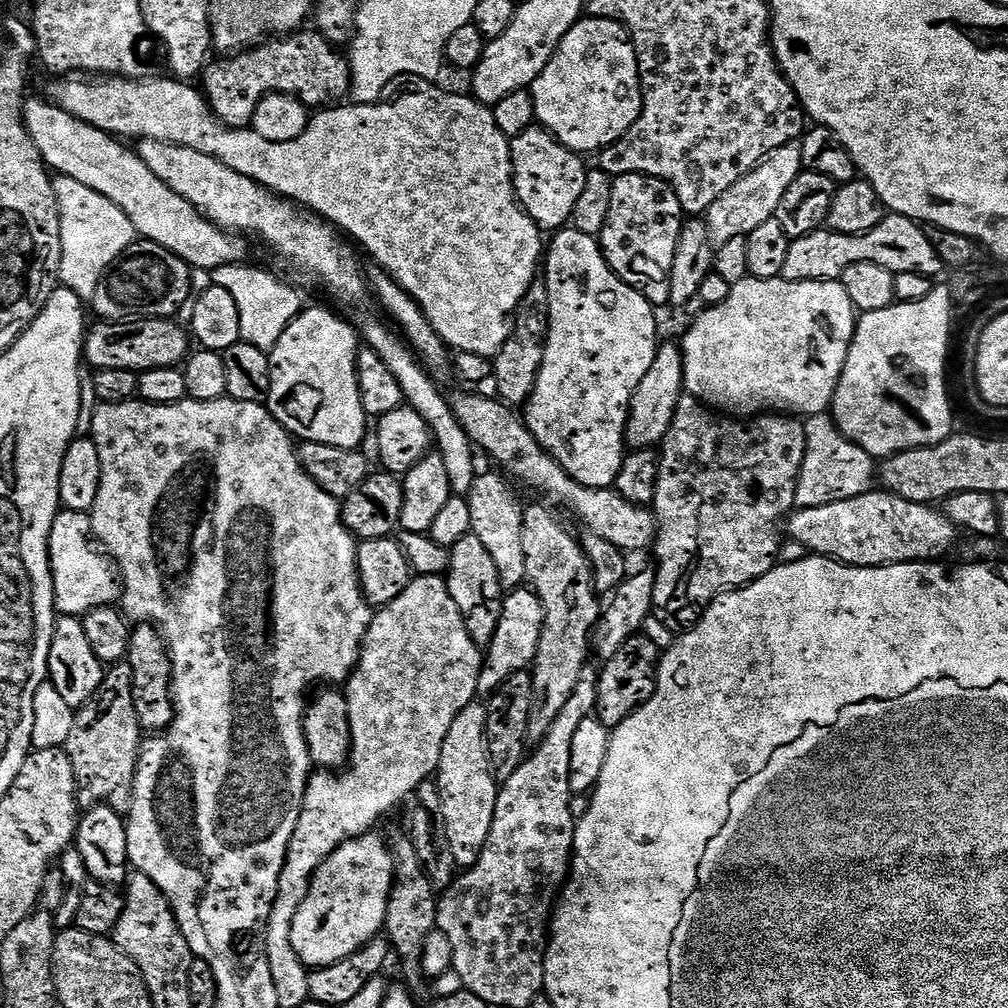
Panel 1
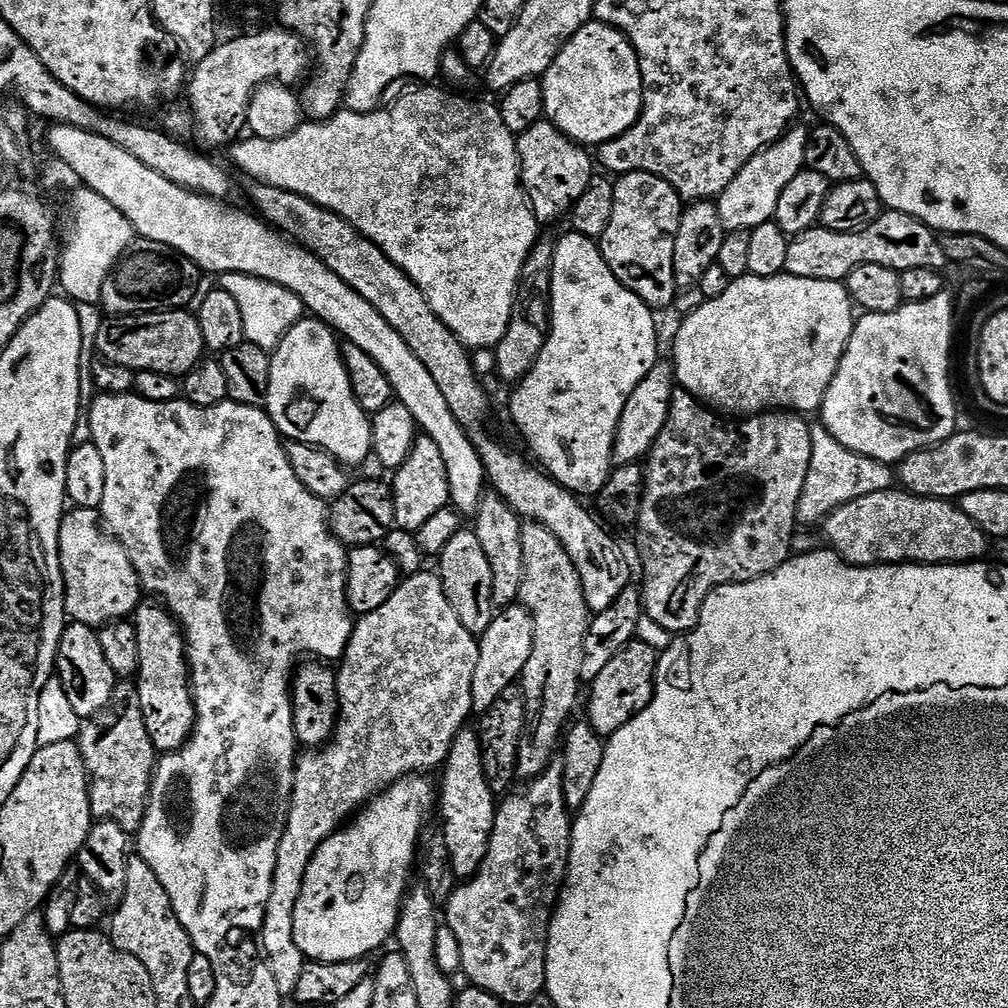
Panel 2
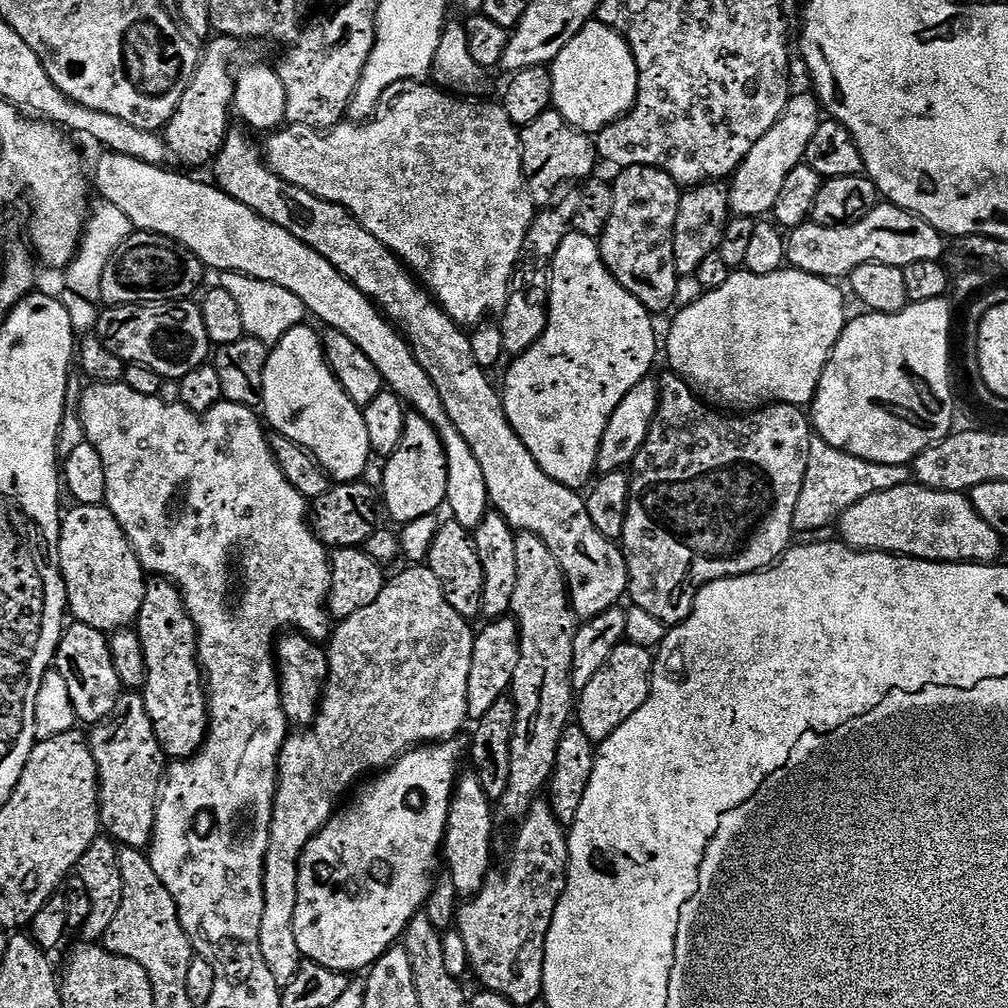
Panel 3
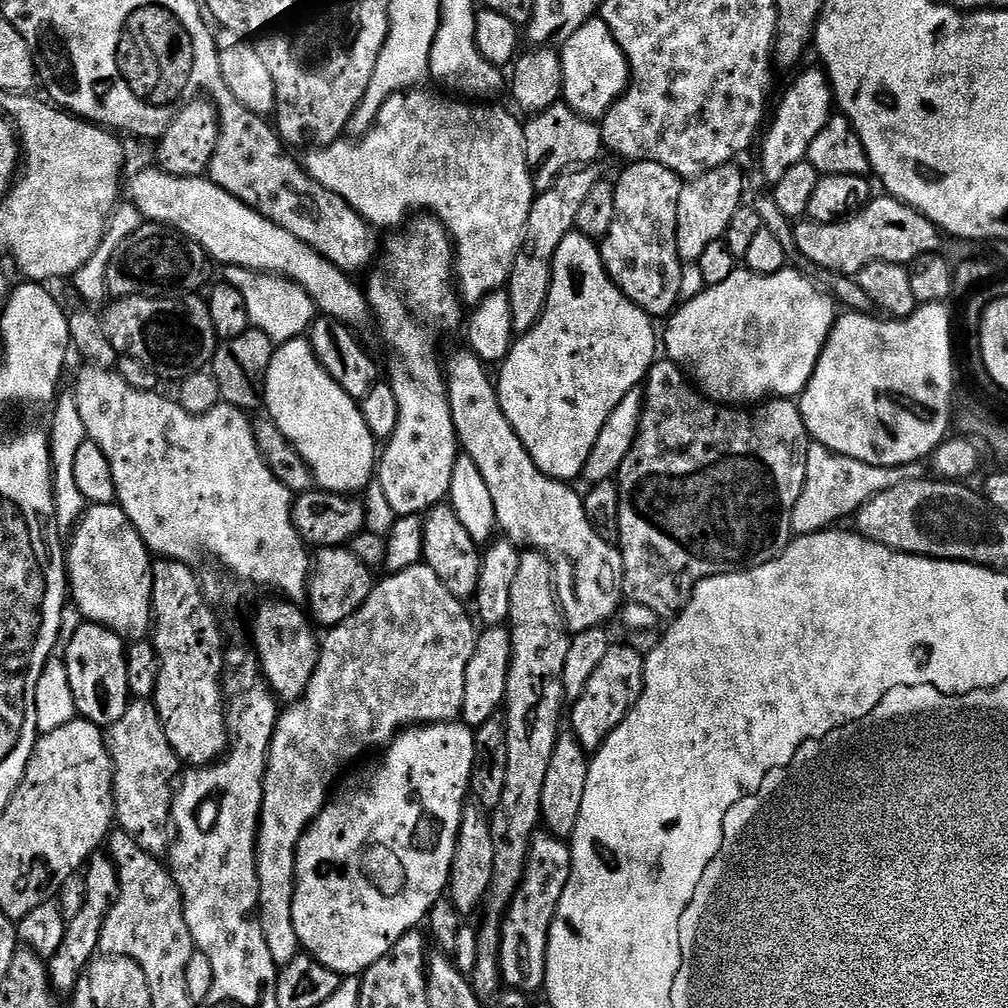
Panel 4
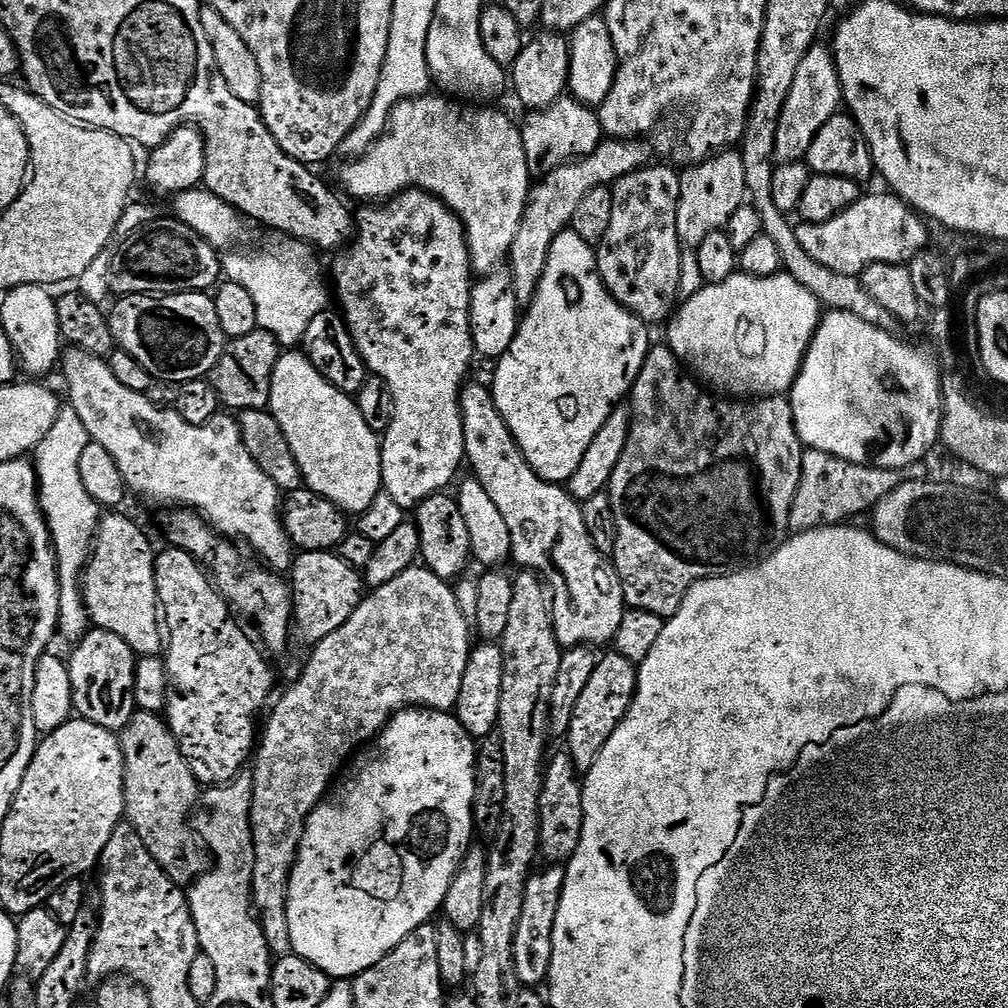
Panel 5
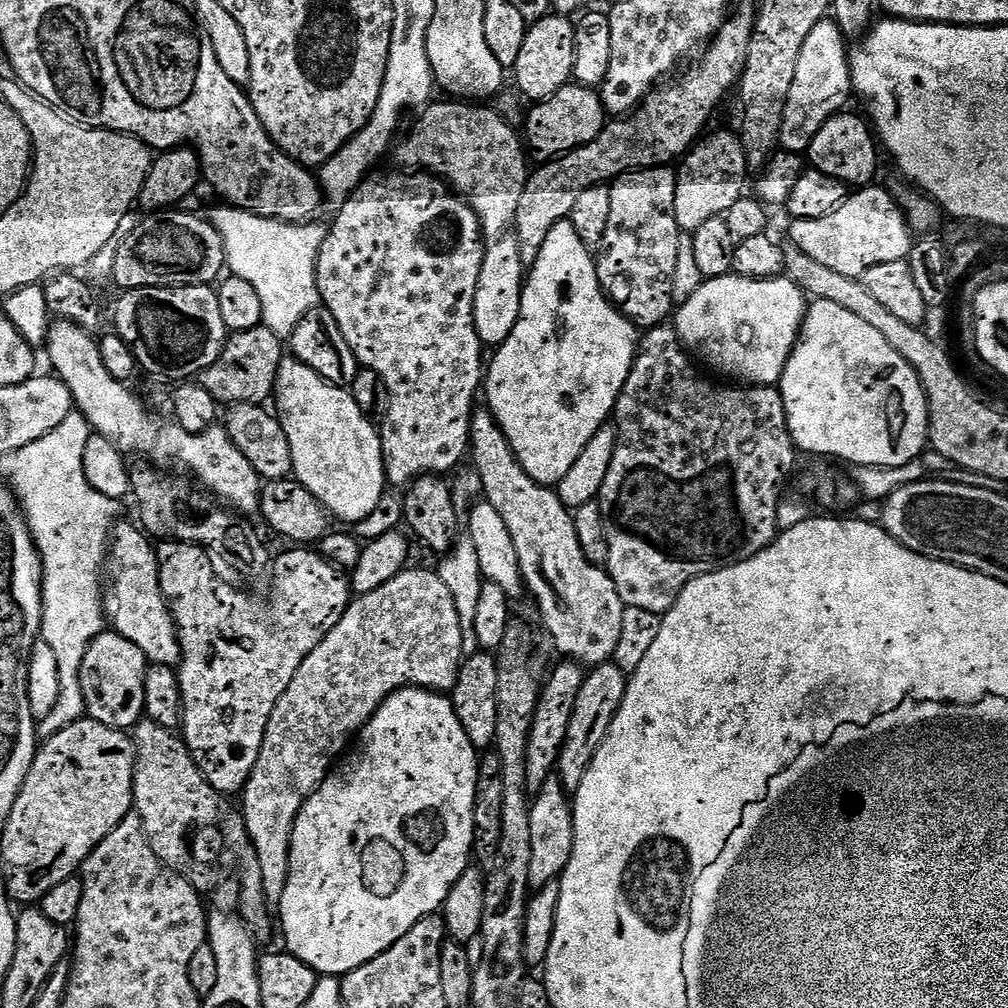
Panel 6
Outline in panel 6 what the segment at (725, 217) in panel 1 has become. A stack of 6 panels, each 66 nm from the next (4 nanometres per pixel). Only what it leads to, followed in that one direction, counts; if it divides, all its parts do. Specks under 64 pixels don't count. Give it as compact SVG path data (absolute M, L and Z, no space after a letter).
M826 18L810 30L806 43L802 45L802 54L798 54L798 67L794 82L790 85L790 98L786 98L786 110L782 122L780 148L785 152L807 153L810 142L825 122L845 107L848 95L853 95L852 65L850 48L846 37L835 20Z

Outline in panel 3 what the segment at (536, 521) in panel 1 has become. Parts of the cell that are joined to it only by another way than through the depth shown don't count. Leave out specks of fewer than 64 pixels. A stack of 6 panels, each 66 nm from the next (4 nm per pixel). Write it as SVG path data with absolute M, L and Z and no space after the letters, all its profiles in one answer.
M529 532L519 533L516 537L516 545L518 546L518 583L514 586L514 602L512 603L511 615L520 628L520 657L518 658L518 670L514 670L514 678L512 679L512 687L510 689L512 701L516 703L516 721L514 722L514 738L510 744L510 786L506 786L506 794L502 794L502 798L498 802L499 819L501 816L502 819L513 820L513 822L523 820L532 803L541 799L542 793L547 789L548 779L552 777L552 771L554 770L554 758L558 758L558 742L573 719L574 689L572 687L572 663L574 662L574 638L578 629L578 617L572 610L572 599L568 596L568 581L564 579L562 566L558 562L558 558L550 550L550 546L542 538L538 538Z

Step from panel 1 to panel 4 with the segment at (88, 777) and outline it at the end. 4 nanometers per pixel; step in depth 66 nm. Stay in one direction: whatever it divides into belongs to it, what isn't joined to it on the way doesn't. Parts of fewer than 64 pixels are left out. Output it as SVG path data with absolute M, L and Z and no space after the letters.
M133 699L126 714L107 728L106 739L114 765L115 823L119 831L130 834L142 850L157 858L163 857L163 852L165 855L170 848L172 798L182 762L174 754L170 742L166 742L155 703Z

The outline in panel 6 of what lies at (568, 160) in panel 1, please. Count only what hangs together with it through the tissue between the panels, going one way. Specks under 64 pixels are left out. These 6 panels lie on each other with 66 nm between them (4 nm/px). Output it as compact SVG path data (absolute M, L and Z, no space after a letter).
M569 82L550 98L533 103L531 107L524 120L522 136L531 159L536 159L536 162L555 160L557 156L594 142L594 138L602 134L606 123L606 113L599 91L587 84Z

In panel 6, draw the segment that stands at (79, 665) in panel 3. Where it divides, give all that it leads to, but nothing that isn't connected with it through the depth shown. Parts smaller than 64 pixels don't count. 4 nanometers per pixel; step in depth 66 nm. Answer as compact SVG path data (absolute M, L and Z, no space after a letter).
M105 630L90 642L86 658L82 658L80 681L85 713L91 719L102 722L111 728L135 729L145 715L146 674L148 659L143 650L122 638L114 630Z

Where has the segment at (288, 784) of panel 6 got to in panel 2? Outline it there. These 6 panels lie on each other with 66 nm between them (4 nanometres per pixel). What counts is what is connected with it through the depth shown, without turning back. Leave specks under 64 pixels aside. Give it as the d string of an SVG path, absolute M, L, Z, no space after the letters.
M421 570L401 579L394 594L390 594L378 610L355 621L344 659L339 661L336 673L340 703L336 730L324 747L305 751L296 761L288 825L278 842L274 886L270 886L270 902L266 902L266 914L258 937L262 959L268 965L281 997L295 997L298 977L306 963L294 942L294 906L302 890L302 878L306 878L306 866L310 866L310 858L314 858L320 843L391 784L413 774L428 774L431 768L439 769L448 758L454 738L467 725L464 723L468 716L473 715L470 690L474 687L480 641L462 626L458 614L454 614L454 606L450 606L442 590L439 575L428 571Z

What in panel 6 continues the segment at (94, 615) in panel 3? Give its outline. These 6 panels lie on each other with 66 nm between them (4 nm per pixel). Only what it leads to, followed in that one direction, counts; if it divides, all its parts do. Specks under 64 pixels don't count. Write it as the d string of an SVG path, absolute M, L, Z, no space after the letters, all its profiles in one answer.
M117 523L110 533L110 587L106 592L106 616L122 638L134 642L146 654L149 665L176 668L180 663L180 634L172 620L160 585L156 548L139 523Z

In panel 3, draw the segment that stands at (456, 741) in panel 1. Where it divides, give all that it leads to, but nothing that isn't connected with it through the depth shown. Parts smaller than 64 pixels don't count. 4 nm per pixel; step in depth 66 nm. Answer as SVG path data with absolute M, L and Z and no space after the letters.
M475 774L461 775L456 781L456 790L452 793L452 805L448 815L448 829L444 835L443 859L448 860L446 875L454 878L454 890L457 897L471 898L479 894L482 886L488 881L489 872L493 871L492 864L492 816L494 820L494 804L486 798L482 786L478 783Z

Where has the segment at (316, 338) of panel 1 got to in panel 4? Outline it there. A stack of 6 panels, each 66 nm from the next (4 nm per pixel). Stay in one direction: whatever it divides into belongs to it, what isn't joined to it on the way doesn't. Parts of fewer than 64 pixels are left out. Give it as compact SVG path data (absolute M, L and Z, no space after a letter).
M301 338L299 340L287 340L287 342L279 345L279 347L277 347L275 351L273 351L272 361L270 362L270 370L266 374L266 390L264 391L264 403L266 405L267 415L271 418L272 421L276 423L276 425L278 426L278 430L282 430L282 434L286 434L286 438L288 439L289 442L291 442L293 446L295 446L295 448L298 450L298 454L302 454L302 458L305 460L306 463L308 463L308 468L312 472L313 481L315 481L315 483L319 485L319 487L323 489L323 491L343 492L345 494L360 494L360 491L362 491L363 488L366 487L368 483L370 482L373 483L376 474L376 469L378 467L378 441L376 441L374 437L370 434L370 430L366 426L366 422L364 421L364 419L362 418L362 414L360 413L359 403L357 403L357 401L351 400L351 398L349 398L347 394L345 394L338 386L338 382L334 382L334 378L330 378L330 374L328 373L328 371L326 371L326 369L323 368L323 366L320 365L320 363L318 362L318 358L314 354L314 350L312 349L311 343L309 343L307 339Z

